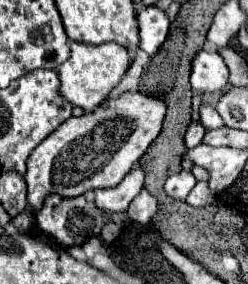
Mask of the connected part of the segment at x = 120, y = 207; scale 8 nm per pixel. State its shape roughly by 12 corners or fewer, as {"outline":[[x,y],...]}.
{"outline":[[138,166],[114,188],[94,190],[98,208],[126,212],[144,188]]}

